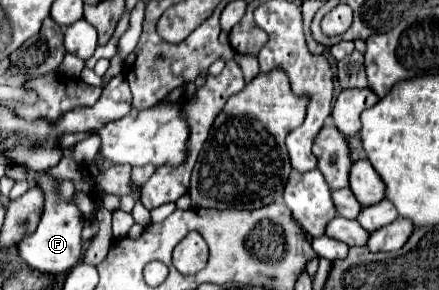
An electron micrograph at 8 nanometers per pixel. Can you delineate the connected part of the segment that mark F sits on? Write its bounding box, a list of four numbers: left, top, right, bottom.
[17,172,83,274]

